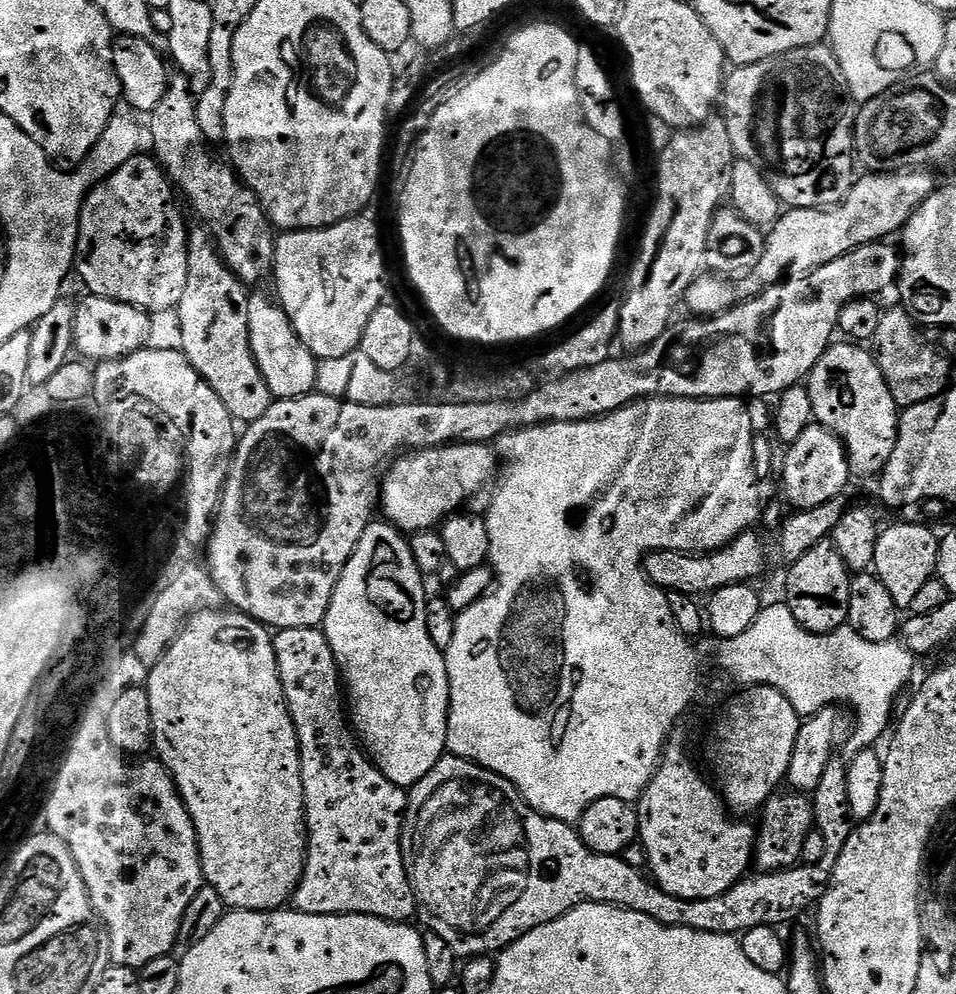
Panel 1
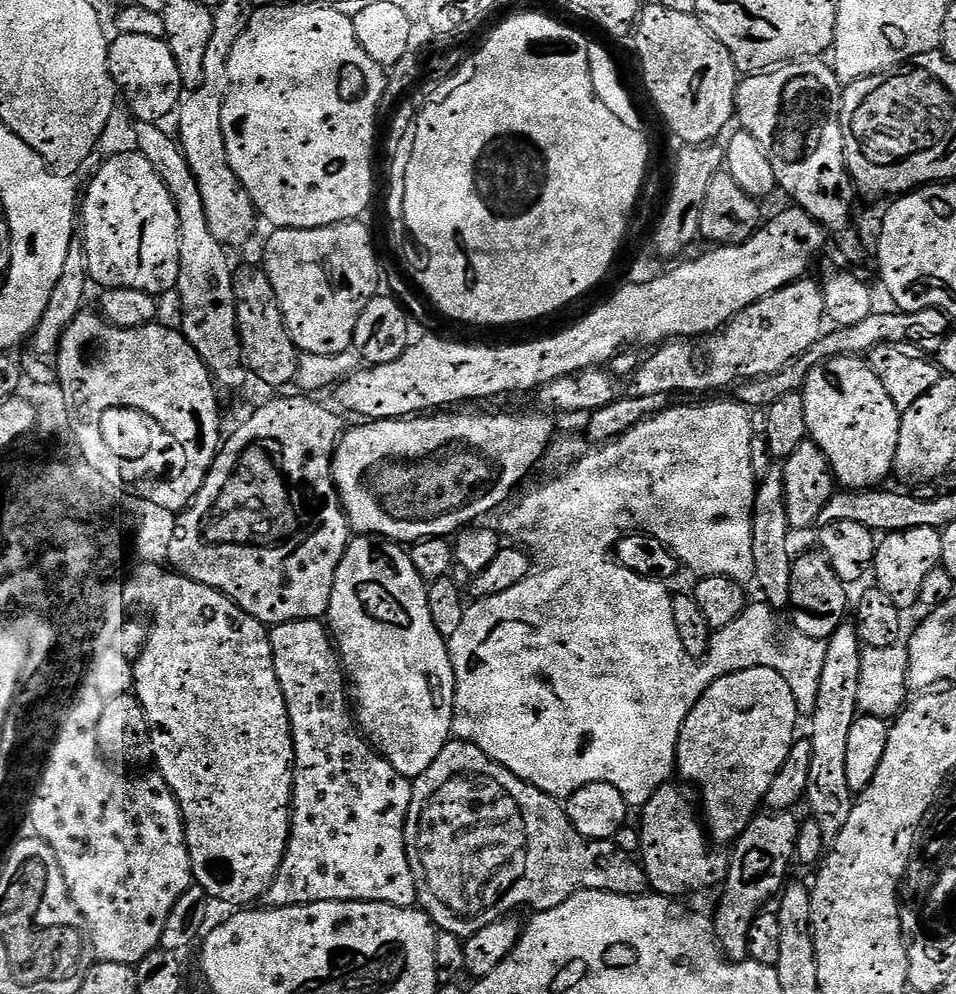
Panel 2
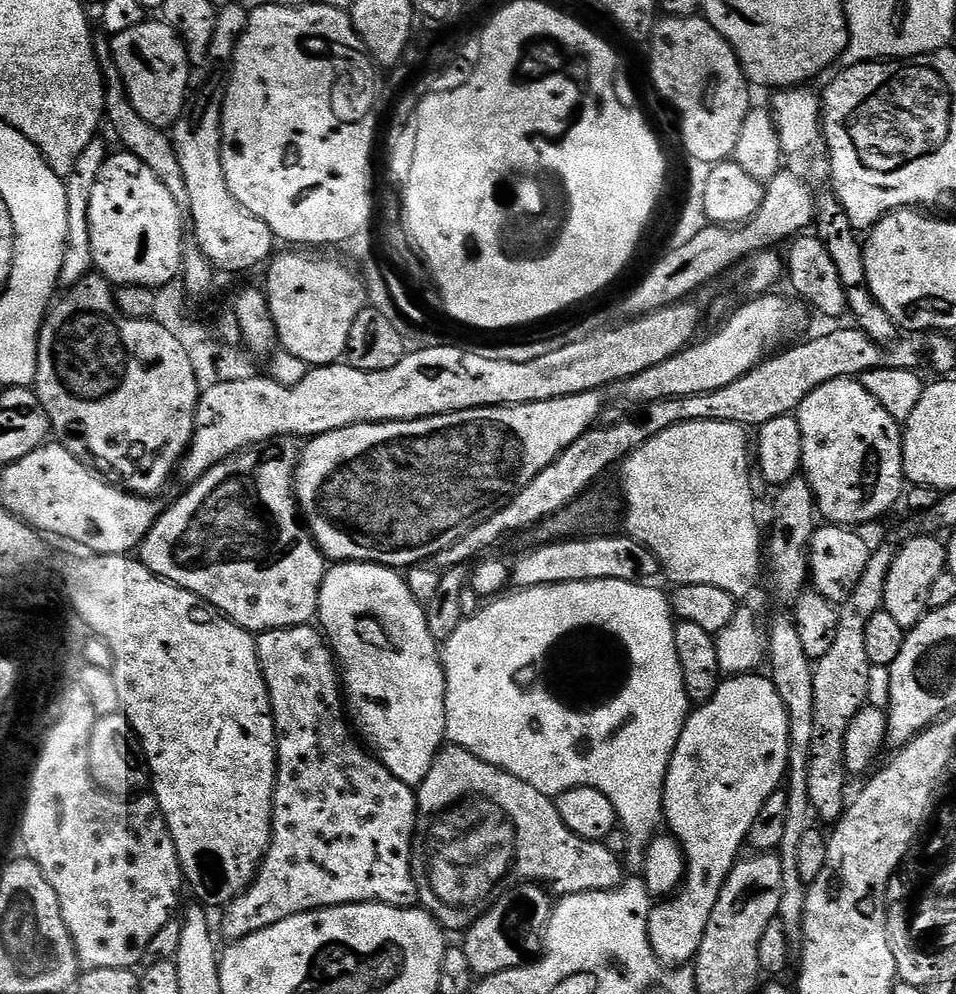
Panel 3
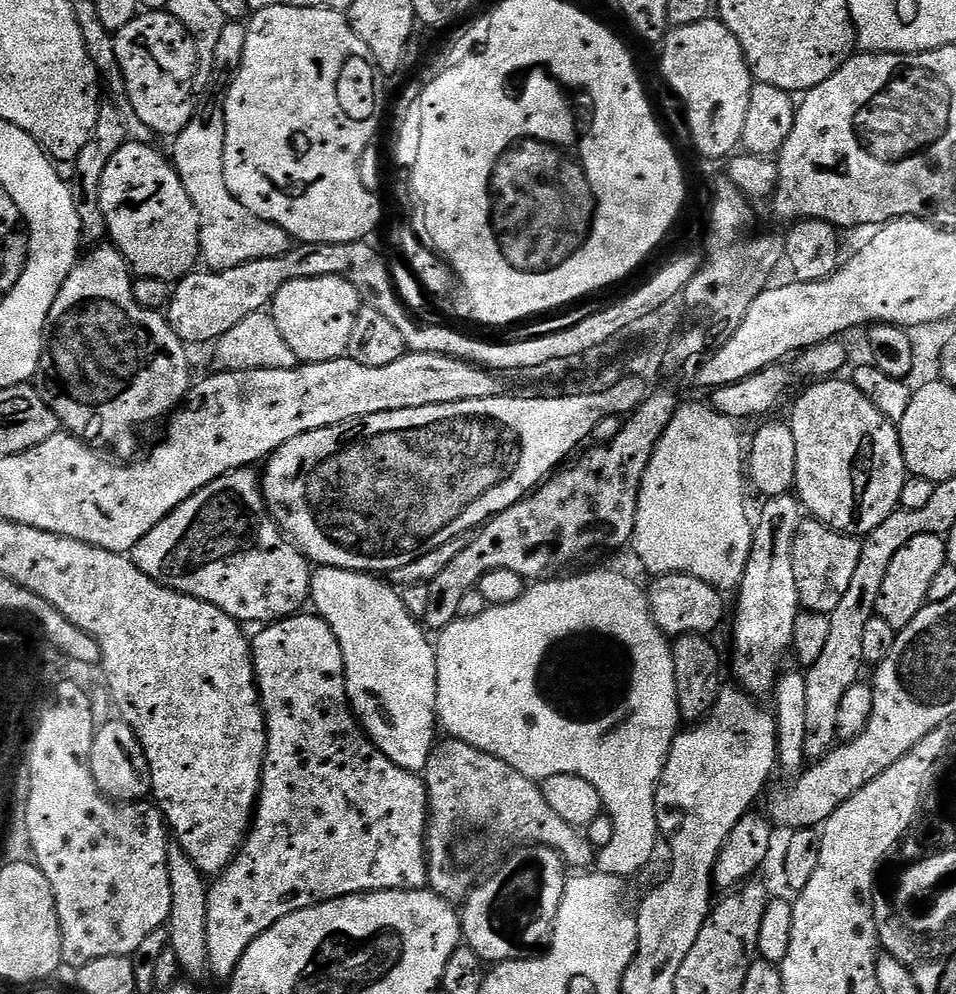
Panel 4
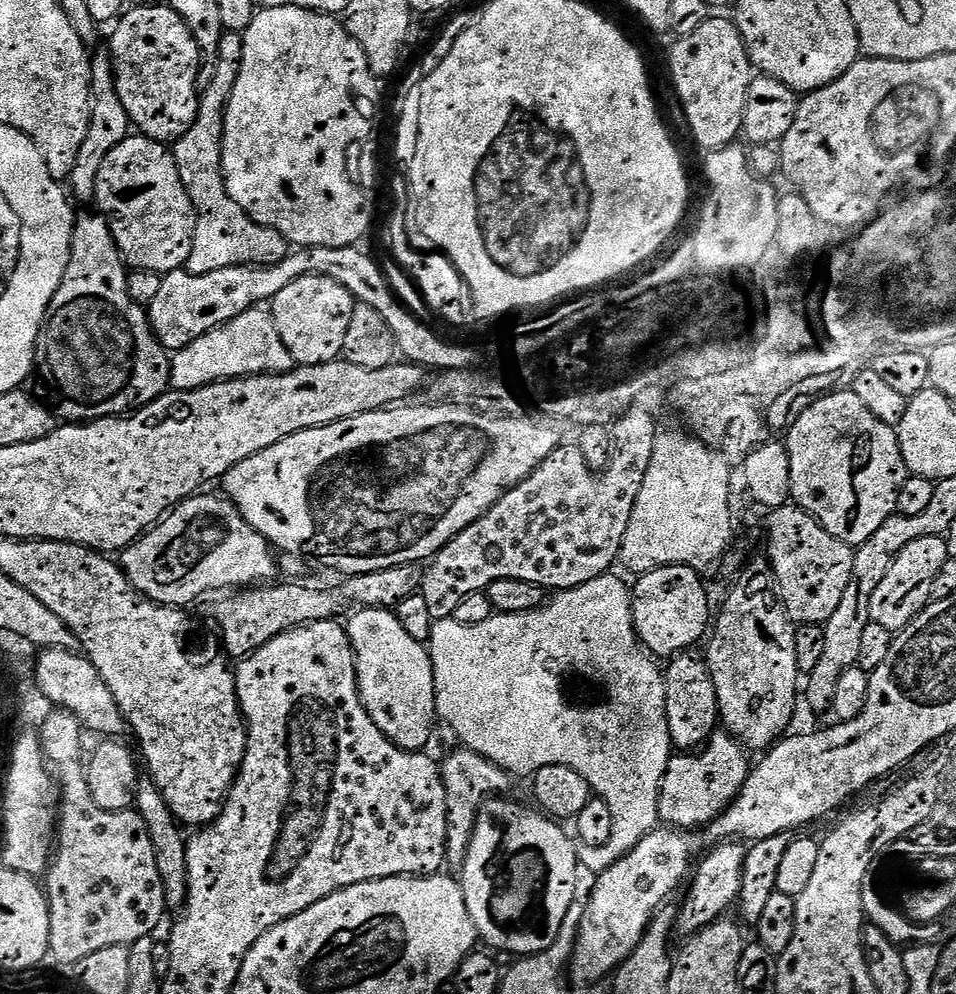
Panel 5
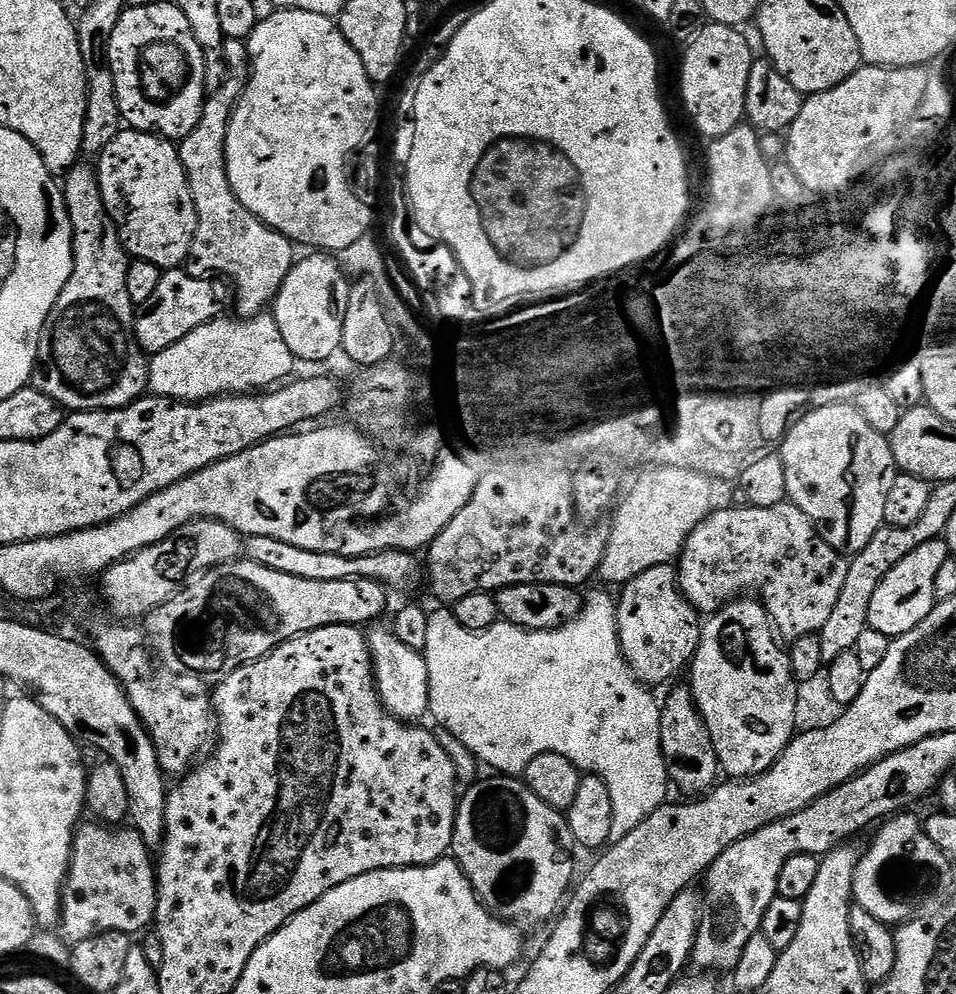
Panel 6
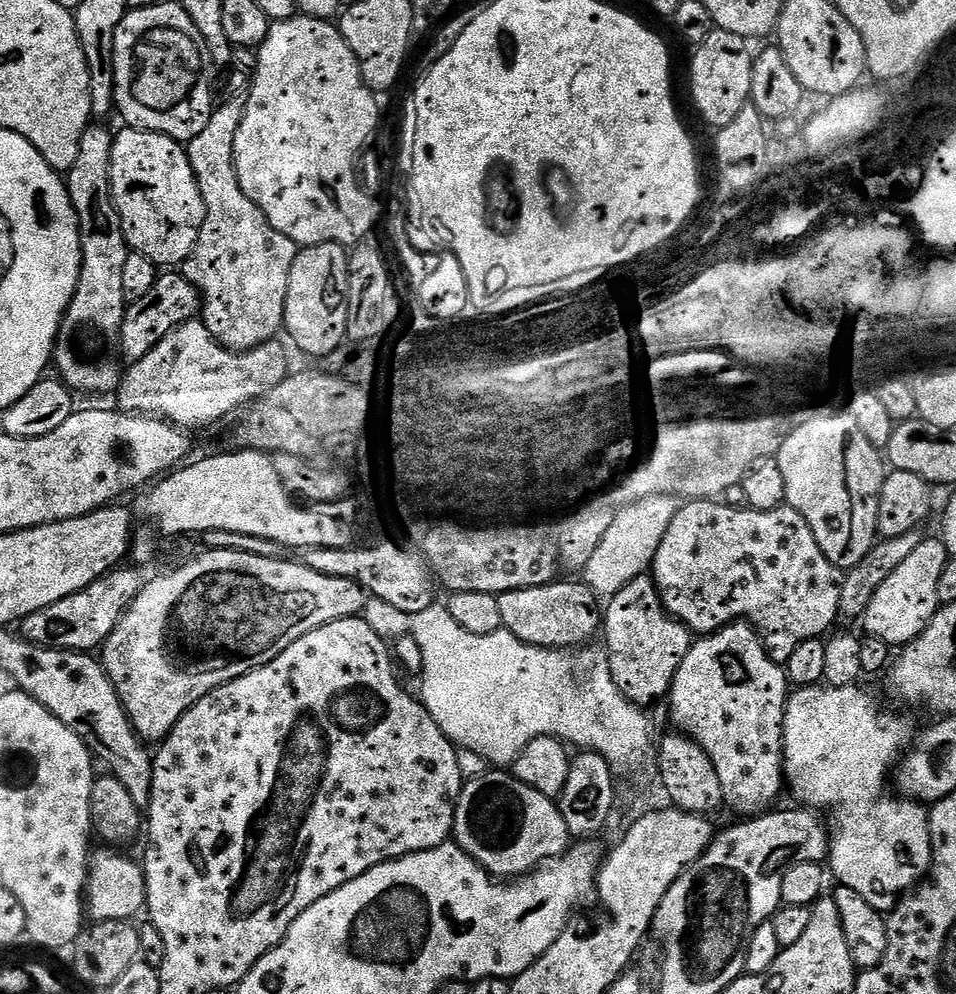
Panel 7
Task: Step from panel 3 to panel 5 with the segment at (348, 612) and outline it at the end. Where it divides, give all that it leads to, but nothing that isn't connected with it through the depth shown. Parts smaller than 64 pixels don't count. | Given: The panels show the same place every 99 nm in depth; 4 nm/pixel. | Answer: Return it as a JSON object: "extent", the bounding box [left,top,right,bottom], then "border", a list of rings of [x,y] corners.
{"extent":[346,608,438,752],"border":[[[387,608],[353,611],[347,617],[346,627],[356,655],[360,700],[370,718],[374,718],[374,726],[378,726],[390,742],[408,752],[427,749],[428,739],[432,736],[432,723],[438,720],[436,679],[429,649],[410,638],[402,622],[398,622],[395,611]]]}

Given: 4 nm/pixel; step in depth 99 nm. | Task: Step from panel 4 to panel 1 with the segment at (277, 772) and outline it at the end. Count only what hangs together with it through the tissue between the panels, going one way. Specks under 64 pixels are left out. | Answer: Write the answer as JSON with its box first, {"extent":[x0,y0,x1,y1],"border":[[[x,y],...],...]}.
{"extent":[272,628,418,922],"border":[[[281,628],[275,633],[272,641],[276,651],[276,660],[280,663],[280,681],[284,697],[288,699],[288,709],[298,734],[300,743],[300,761],[302,762],[302,786],[304,787],[304,809],[308,815],[308,860],[304,863],[304,873],[296,887],[296,893],[290,901],[291,907],[297,912],[306,914],[334,914],[335,912],[357,912],[367,916],[377,916],[383,920],[408,922],[413,918],[418,901],[412,884],[406,874],[406,866],[400,849],[400,832],[404,829],[404,811],[408,808],[408,792],[400,788],[390,778],[382,774],[370,759],[369,753],[362,747],[351,723],[349,713],[346,711],[346,696],[342,691],[342,677],[336,666],[336,655],[330,650],[330,642],[324,637],[320,628]]]}

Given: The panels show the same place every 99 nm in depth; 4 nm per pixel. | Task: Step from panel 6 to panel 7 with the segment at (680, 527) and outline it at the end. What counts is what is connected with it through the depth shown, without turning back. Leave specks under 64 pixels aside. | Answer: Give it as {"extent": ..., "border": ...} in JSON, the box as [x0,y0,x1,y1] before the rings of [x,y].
{"extent":[582,496,678,598],"border":[[[671,496],[646,497],[622,509],[602,537],[590,562],[582,571],[583,583],[587,584],[597,597],[611,598],[626,582],[645,575],[652,567],[652,559],[674,518],[678,504]]]}

